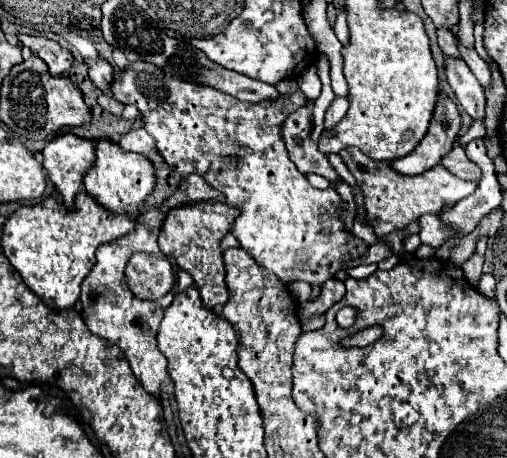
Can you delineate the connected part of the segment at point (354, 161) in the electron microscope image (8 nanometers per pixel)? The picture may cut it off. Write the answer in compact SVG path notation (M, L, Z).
M356 147L342 149L340 157L346 163L346 167L350 169L350 173L356 177L358 187L362 189L364 205L366 205L366 221L374 227L374 233L376 233L376 243L370 247L368 257L364 257L364 261L358 261L358 263L378 263L384 257L390 257L392 251L390 251L390 245L384 241L386 235L390 235L392 231L406 229L408 223L418 221L418 217L422 217L426 213L438 215L446 209L452 209L460 199L468 197L470 193L476 191L476 183L458 179L442 165L432 167L428 173L408 177L408 175L396 173L384 161L372 161Z

